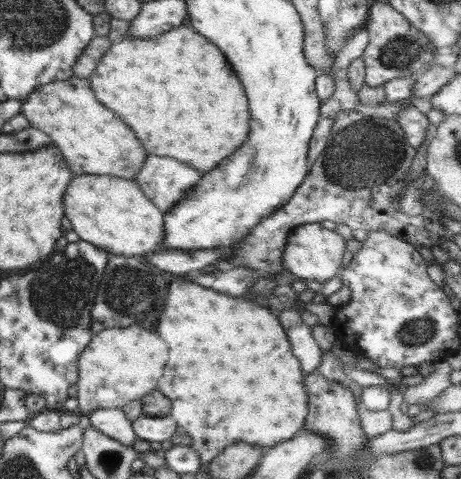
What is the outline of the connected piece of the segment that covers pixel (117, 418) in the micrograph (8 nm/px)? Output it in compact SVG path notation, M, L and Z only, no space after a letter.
M121 408L95 410L88 417L94 429L127 448L132 448L138 439L132 422L124 417Z

